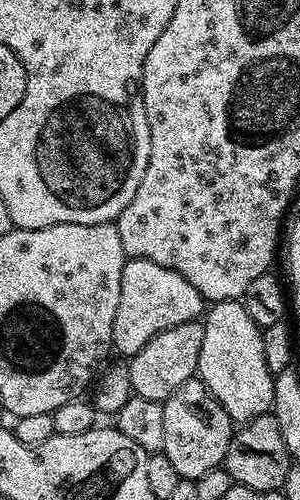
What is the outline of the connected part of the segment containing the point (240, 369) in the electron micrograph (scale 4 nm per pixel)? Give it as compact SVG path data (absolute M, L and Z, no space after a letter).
M219 300L209 305L201 325L204 346L200 346L197 379L204 382L216 402L220 402L230 419L239 425L267 415L274 406L275 373L270 372L268 362L264 362L262 329L252 322L252 314L244 310L241 300Z

